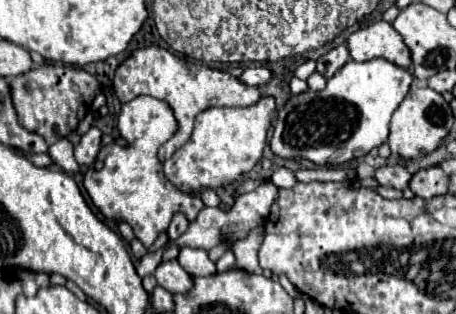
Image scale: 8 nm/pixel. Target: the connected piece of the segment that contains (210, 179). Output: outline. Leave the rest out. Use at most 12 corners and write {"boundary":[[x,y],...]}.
{"boundary":[[274,98],[208,108],[164,162],[186,194],[236,182],[262,158]]}

